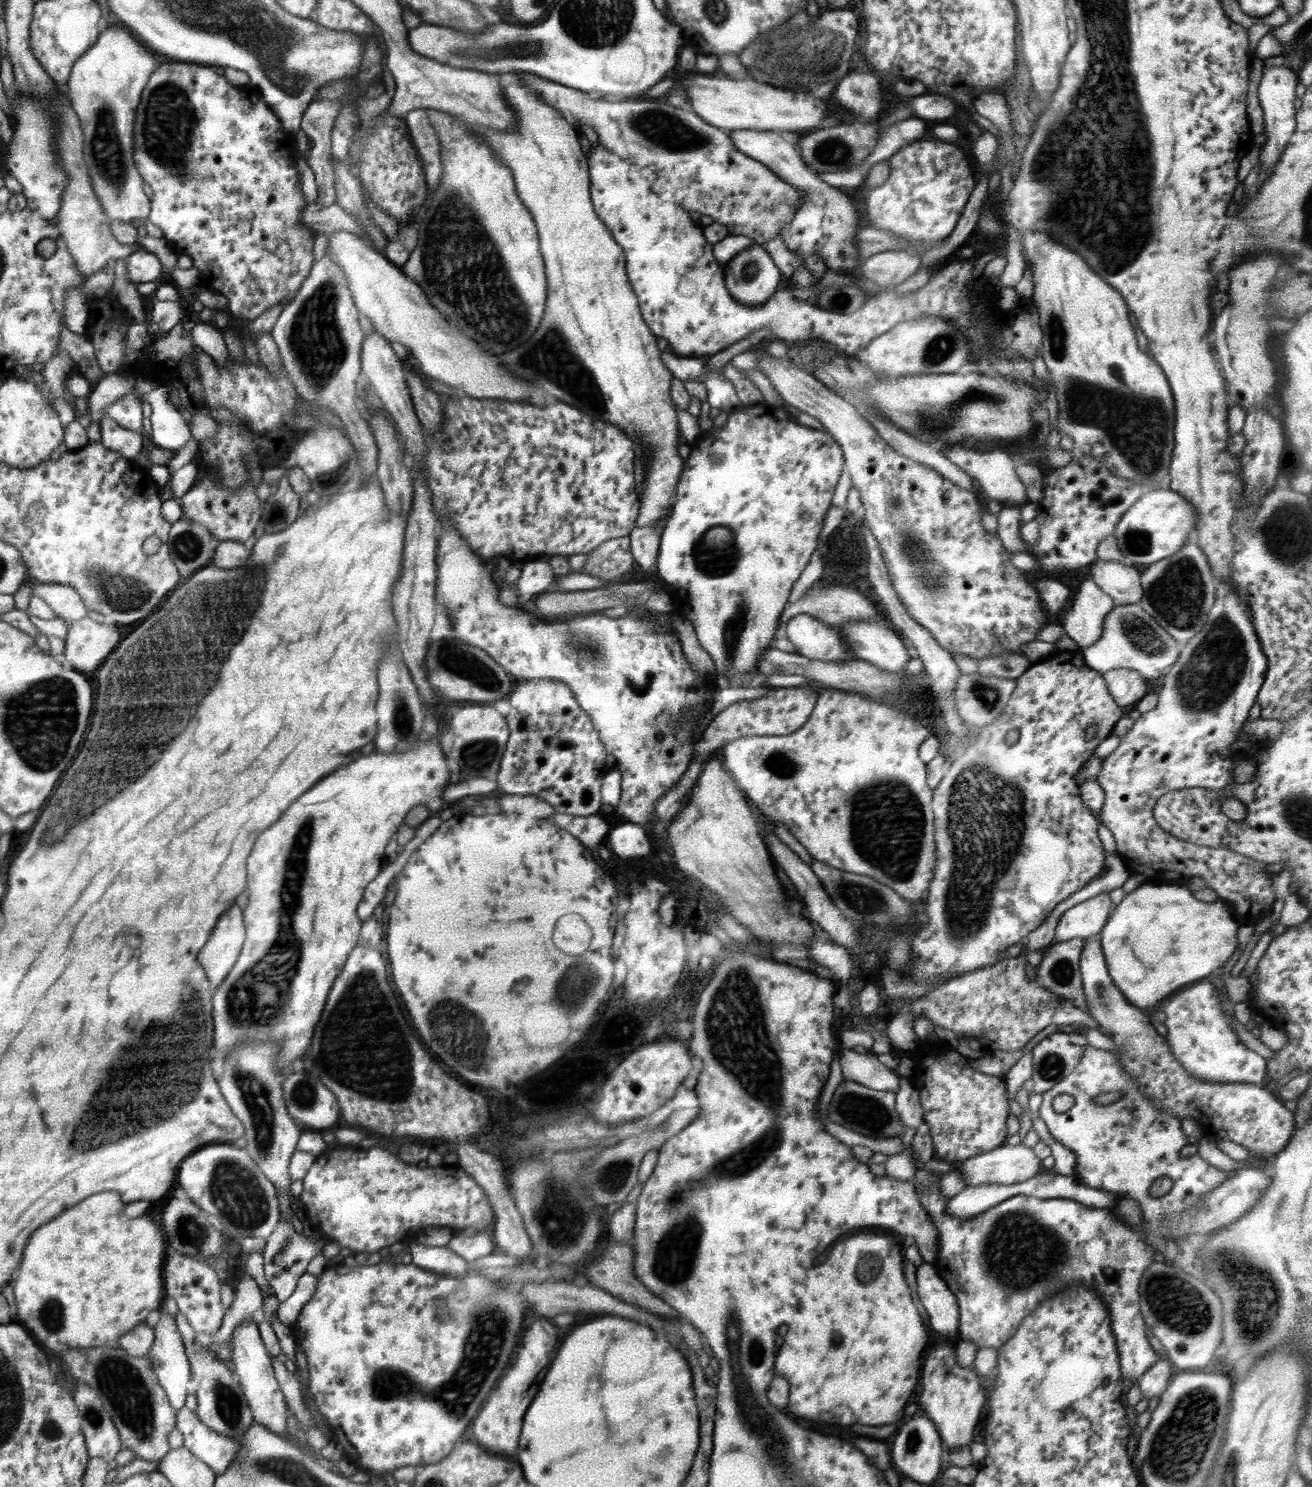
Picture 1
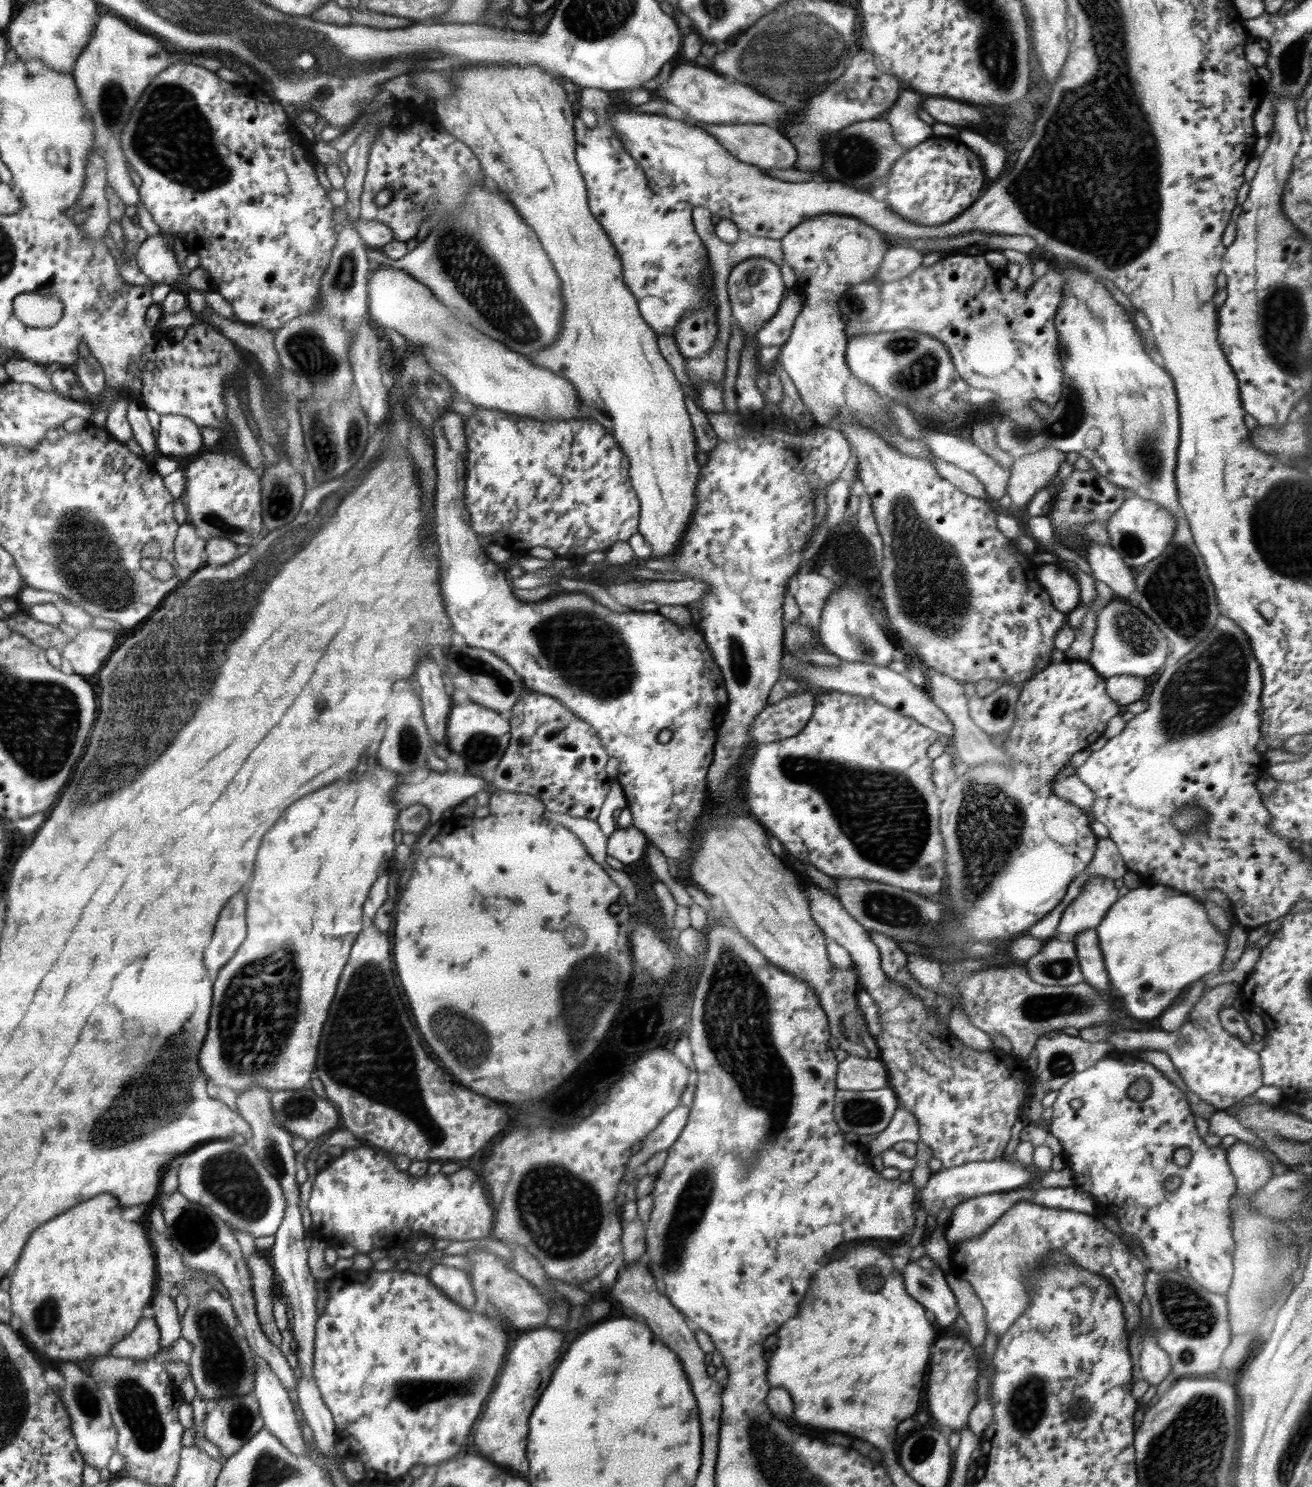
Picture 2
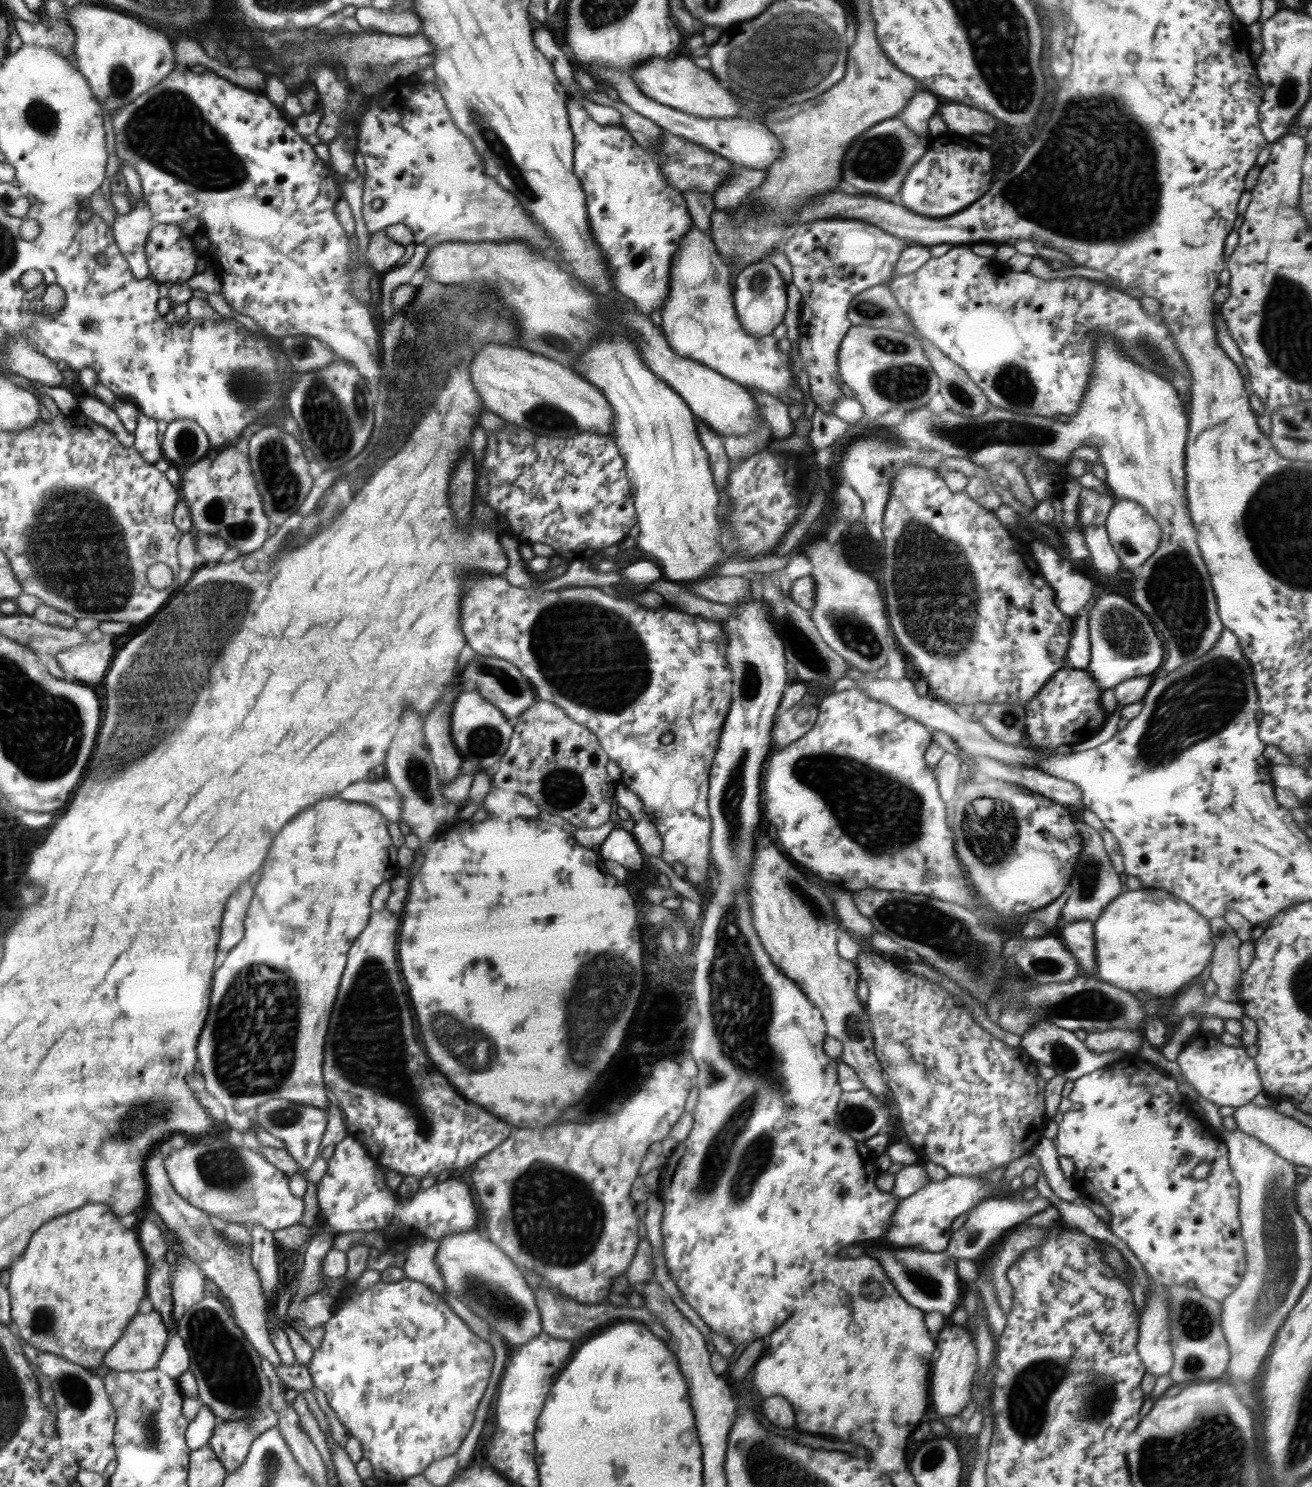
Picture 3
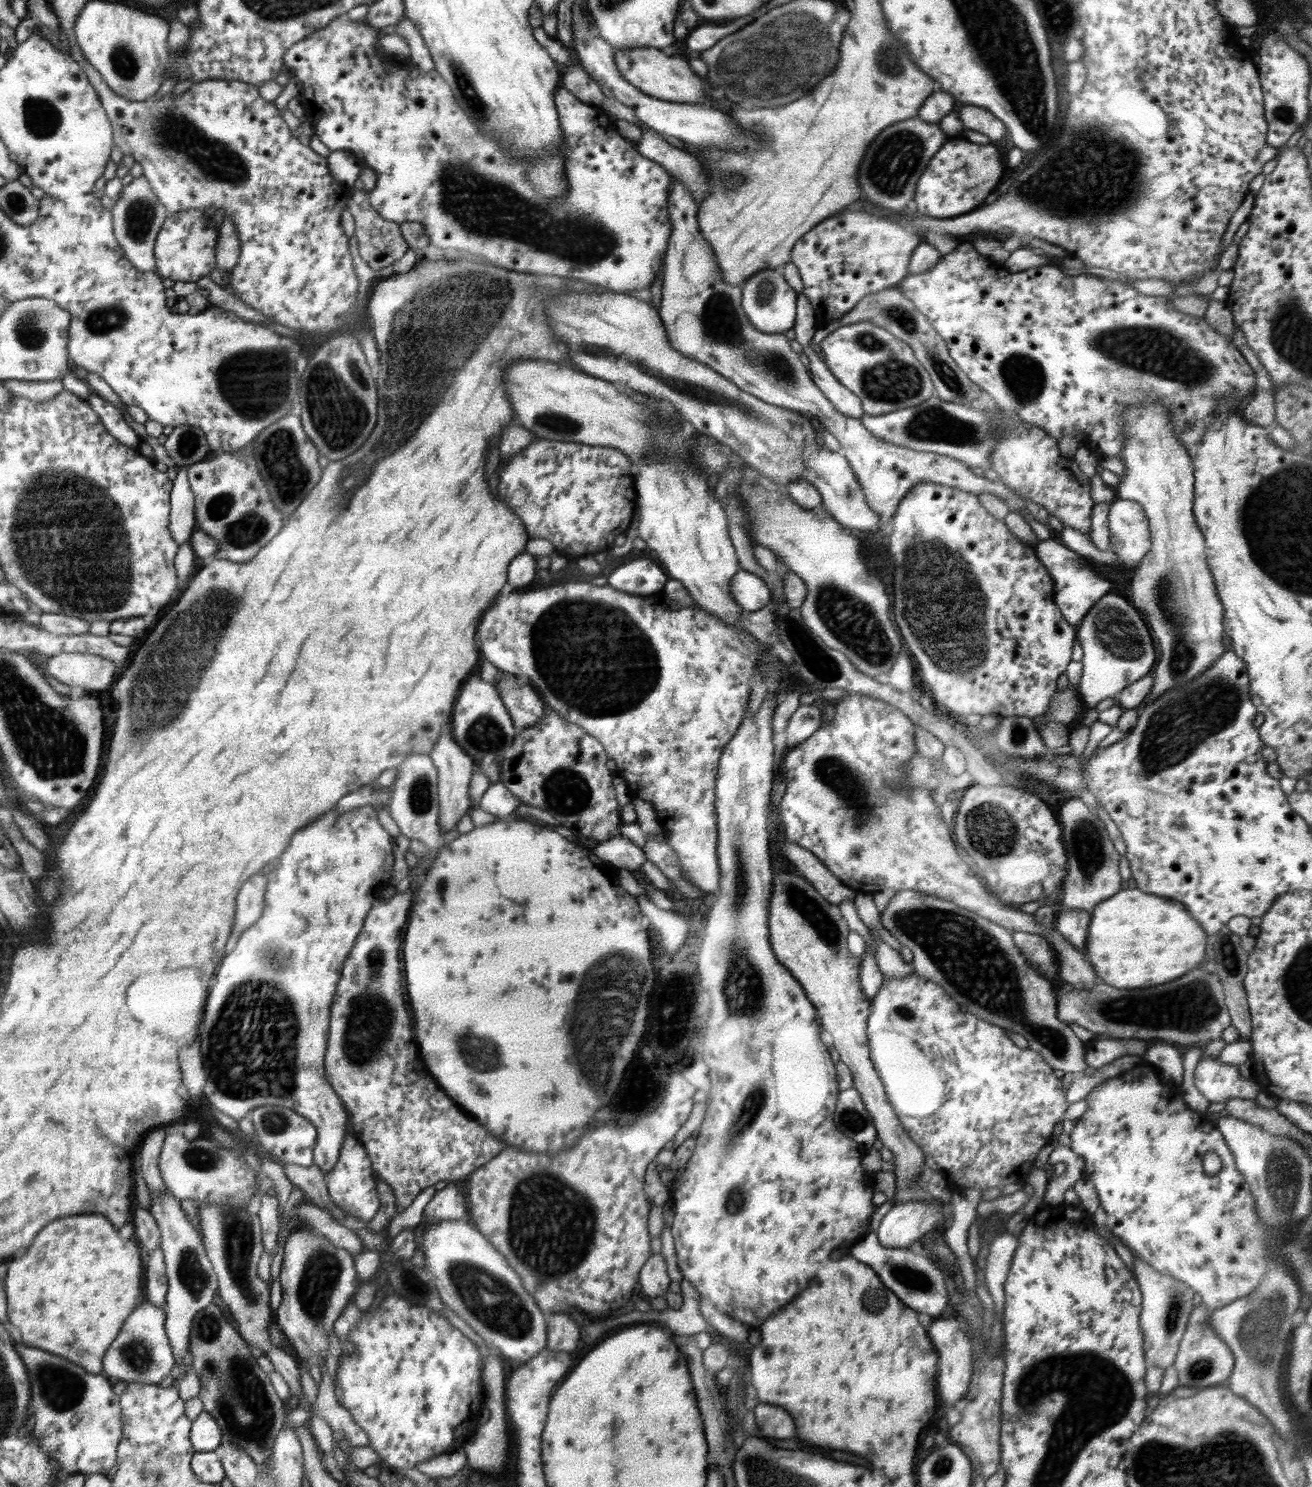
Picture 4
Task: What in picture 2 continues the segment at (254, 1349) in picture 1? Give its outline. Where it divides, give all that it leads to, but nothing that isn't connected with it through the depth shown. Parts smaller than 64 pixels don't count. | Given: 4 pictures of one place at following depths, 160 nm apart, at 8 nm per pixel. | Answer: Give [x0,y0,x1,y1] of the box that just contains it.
[252,1358,308,1456]

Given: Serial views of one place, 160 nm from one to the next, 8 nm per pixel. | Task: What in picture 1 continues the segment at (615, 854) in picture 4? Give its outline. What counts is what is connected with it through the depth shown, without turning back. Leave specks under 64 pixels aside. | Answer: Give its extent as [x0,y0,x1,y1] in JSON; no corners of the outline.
[607,820,654,856]

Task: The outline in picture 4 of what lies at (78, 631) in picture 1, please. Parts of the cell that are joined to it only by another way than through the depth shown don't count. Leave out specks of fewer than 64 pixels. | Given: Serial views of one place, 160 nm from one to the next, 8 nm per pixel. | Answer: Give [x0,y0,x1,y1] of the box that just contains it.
[46,653,121,694]

